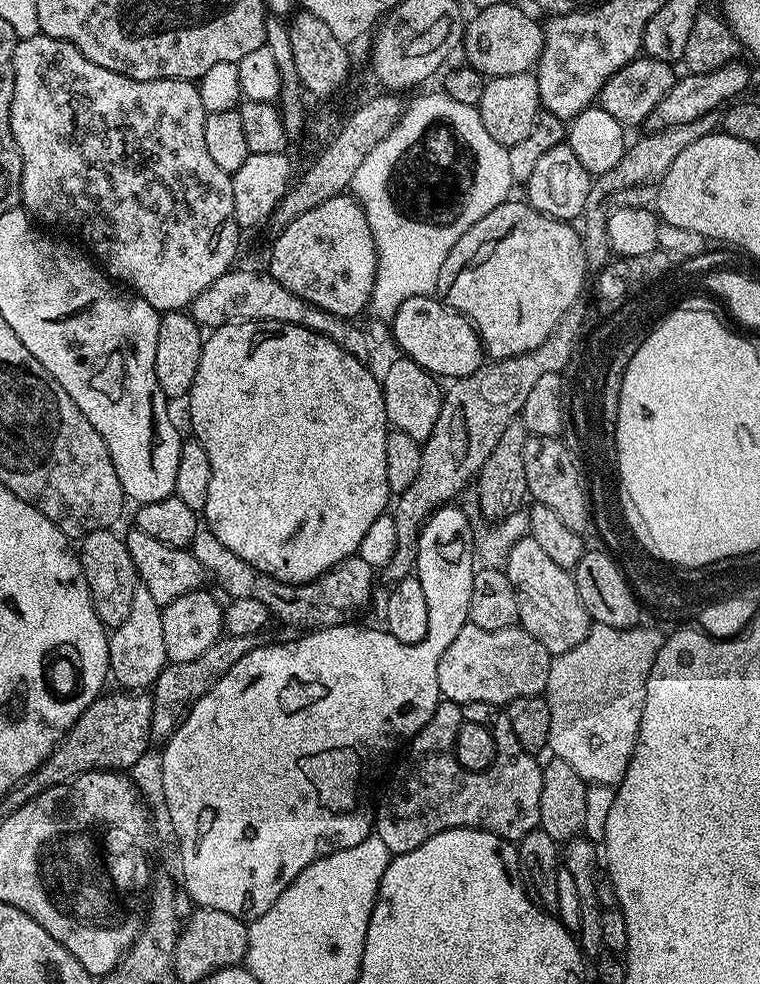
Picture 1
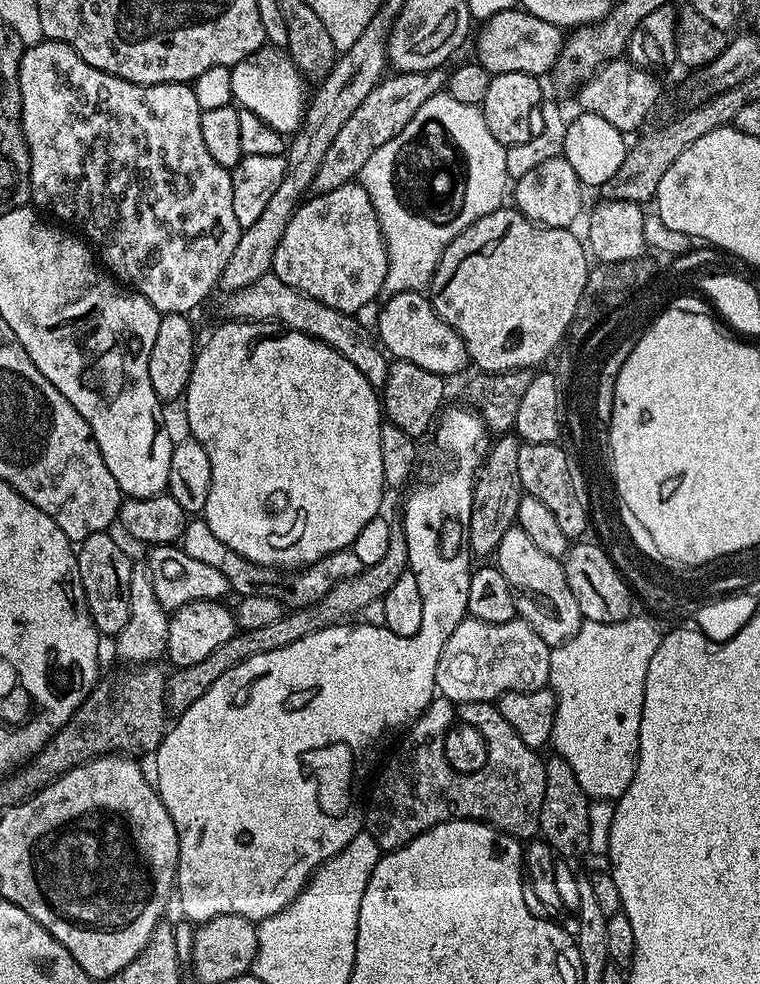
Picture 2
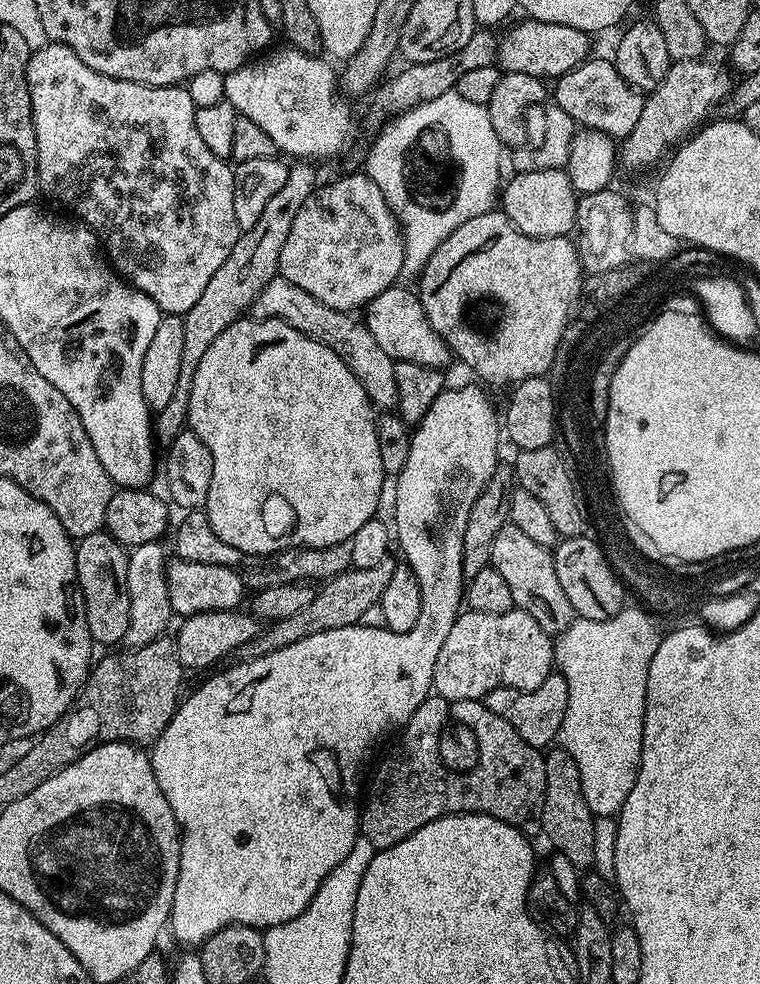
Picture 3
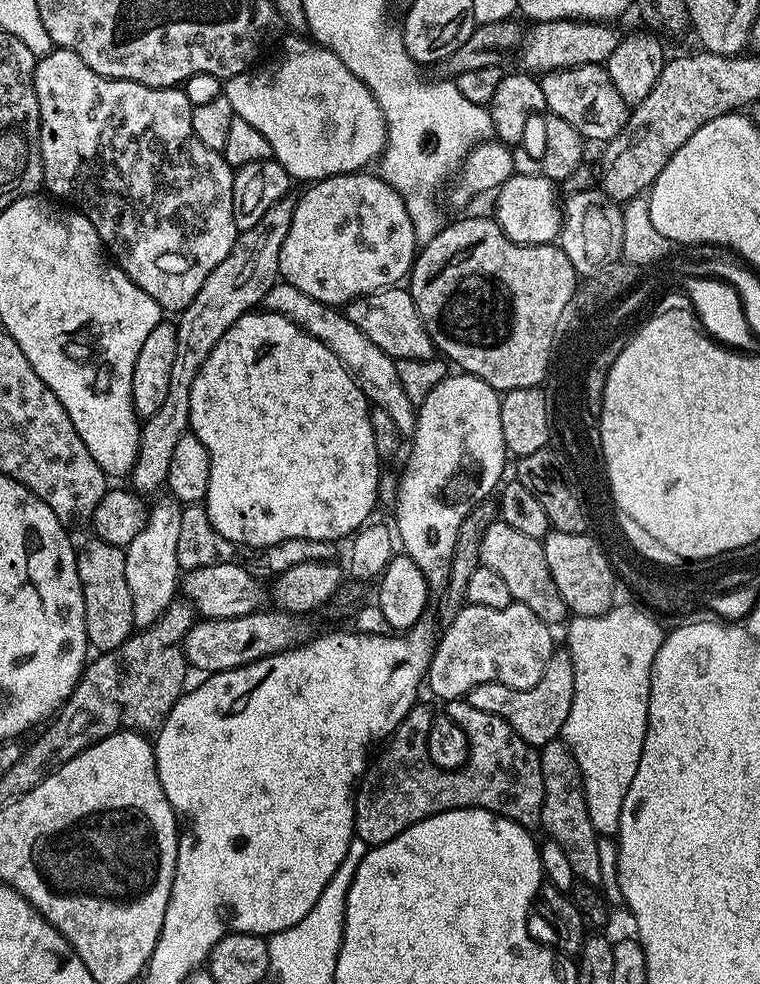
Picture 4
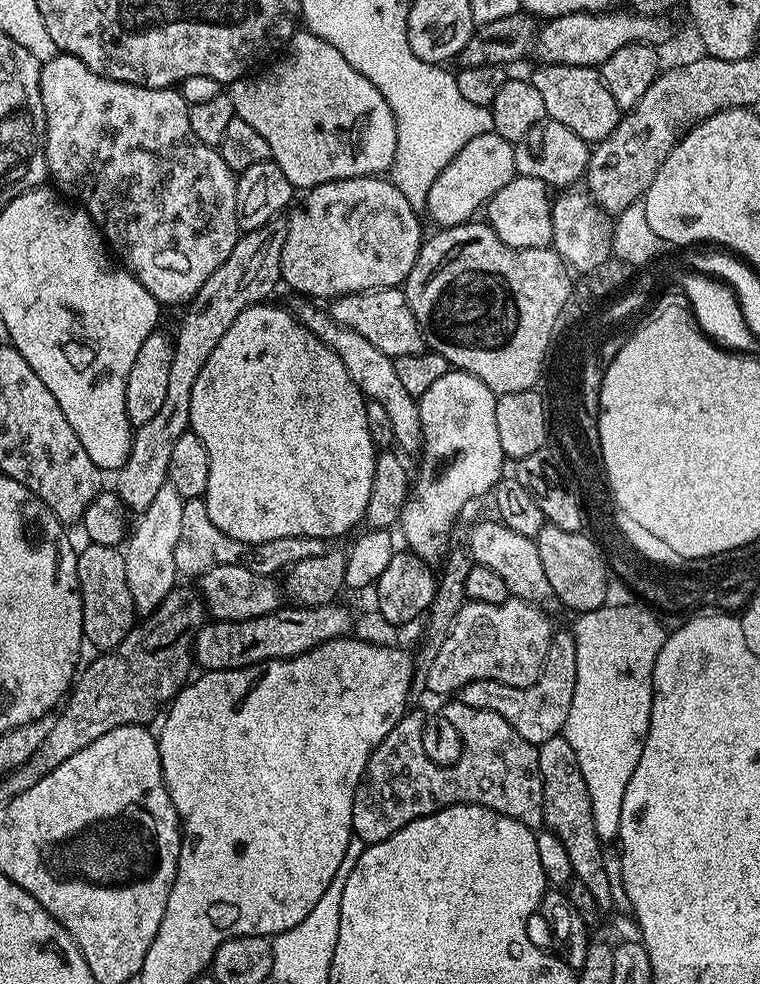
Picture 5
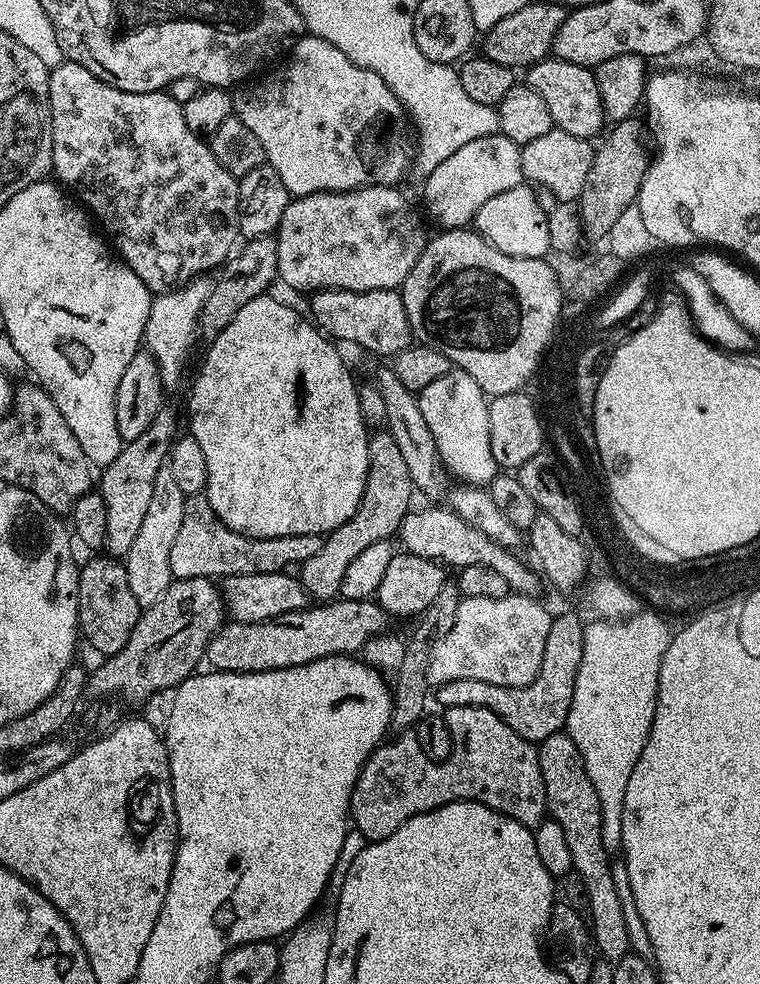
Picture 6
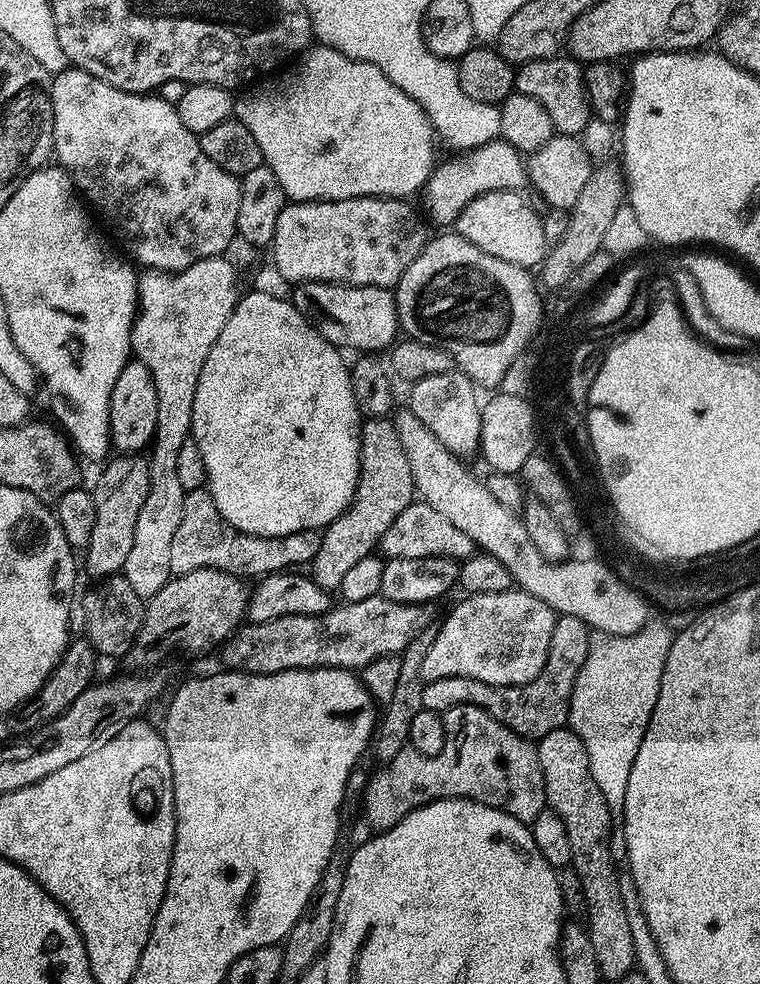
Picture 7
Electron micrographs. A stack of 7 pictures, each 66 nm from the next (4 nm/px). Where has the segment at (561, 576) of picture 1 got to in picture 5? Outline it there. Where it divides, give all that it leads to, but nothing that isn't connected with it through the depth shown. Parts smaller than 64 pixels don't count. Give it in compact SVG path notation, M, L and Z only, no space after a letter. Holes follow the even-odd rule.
M495 519L492 520L473 526L472 533L468 536L468 545L466 545L468 555L475 563L490 566L494 574L499 574L515 599L525 600L527 604L535 604L541 610L557 607L554 586L550 586L546 578L546 570L542 566L542 558L538 554L535 539L526 534L517 534L515 530L510 530Z

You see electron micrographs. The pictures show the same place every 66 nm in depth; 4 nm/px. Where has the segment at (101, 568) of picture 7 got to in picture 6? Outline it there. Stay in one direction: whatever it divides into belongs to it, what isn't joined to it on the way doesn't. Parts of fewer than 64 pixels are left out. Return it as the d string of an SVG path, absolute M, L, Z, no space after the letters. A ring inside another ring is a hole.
M171 406L161 408L160 413L150 422L141 437L127 441L121 447L114 462L103 465L98 476L98 491L102 502L106 502L106 538L104 548L112 558L127 557L134 538L138 538L138 529L142 527L142 518L146 518L146 509L150 507L150 498L154 494L154 482L158 470L166 466L173 441L176 440L176 412Z

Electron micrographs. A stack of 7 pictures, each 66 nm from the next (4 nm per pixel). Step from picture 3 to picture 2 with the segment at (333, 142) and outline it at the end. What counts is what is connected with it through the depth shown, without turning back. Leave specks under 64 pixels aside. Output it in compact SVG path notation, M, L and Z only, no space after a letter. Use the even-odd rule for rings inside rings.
M265 46L250 54L242 62L233 64L230 90L232 99L245 112L258 114L266 126L272 126L281 134L295 134L304 123L310 92L304 89L306 77L287 51Z

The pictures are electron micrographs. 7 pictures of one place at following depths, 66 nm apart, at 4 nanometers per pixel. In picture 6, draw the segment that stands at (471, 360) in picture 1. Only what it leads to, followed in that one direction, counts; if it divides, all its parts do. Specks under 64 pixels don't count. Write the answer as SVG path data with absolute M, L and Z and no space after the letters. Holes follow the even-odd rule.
M327 288L311 293L309 300L312 301L309 302L307 311L312 323L333 341L345 340L348 344L357 344L358 347L385 358L397 356L413 343L404 297L395 288L369 292Z

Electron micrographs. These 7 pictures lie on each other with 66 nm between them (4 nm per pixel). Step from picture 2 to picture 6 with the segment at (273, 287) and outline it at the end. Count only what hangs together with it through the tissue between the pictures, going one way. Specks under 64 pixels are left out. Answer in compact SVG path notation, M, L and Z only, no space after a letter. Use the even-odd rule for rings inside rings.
M384 370L378 379L378 387L382 398L386 398L386 418L388 419L387 431L394 438L398 451L406 462L406 470L410 470L413 489L425 492L428 496L440 496L448 488L450 476L440 460L440 454L435 446L434 435L430 432L429 426L422 418L422 411L419 410L417 393L406 390L402 382L390 370Z

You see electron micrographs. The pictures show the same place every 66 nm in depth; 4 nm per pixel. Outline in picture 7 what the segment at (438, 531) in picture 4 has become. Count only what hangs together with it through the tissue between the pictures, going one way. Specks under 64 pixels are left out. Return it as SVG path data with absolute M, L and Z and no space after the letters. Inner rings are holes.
M453 368L446 374L417 380L409 389L409 411L430 429L444 447L457 456L465 456L464 454L474 452L479 447L481 407L473 392L475 388L475 384L464 372Z

